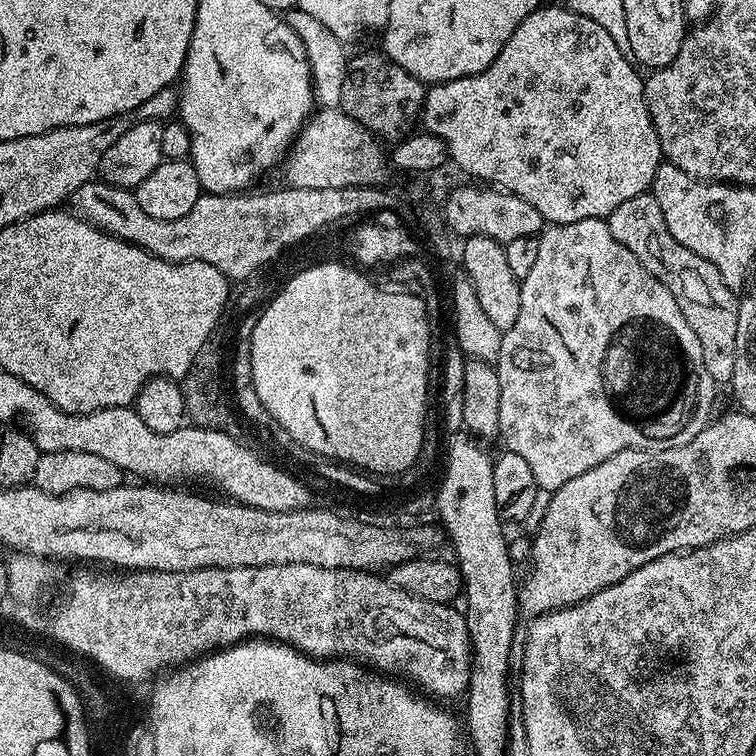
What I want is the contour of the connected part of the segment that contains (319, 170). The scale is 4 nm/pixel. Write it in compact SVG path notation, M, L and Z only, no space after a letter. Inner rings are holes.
M321 107L313 111L312 115L304 121L294 147L287 153L284 168L283 183L290 188L313 188L326 190L327 188L367 188L379 185L390 173L390 160L380 149L381 141L366 126L354 122L354 118L341 112L339 107Z

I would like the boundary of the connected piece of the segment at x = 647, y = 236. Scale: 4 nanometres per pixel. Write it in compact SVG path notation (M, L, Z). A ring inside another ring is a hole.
M651 191L638 194L627 202L622 202L618 210L614 210L606 217L610 234L638 262L642 262L644 269L670 294L674 294L674 302L678 302L678 310L682 310L682 318L690 322L690 330L698 334L698 342L702 346L702 362L706 362L706 370L710 370L710 378L714 378L717 385L729 383L734 374L734 358L738 354L738 303L737 293L722 282L722 274L706 258L694 254L694 250L686 250L674 234L670 234L670 226L666 226L666 218L662 218L662 206L658 206L658 198L654 198Z

